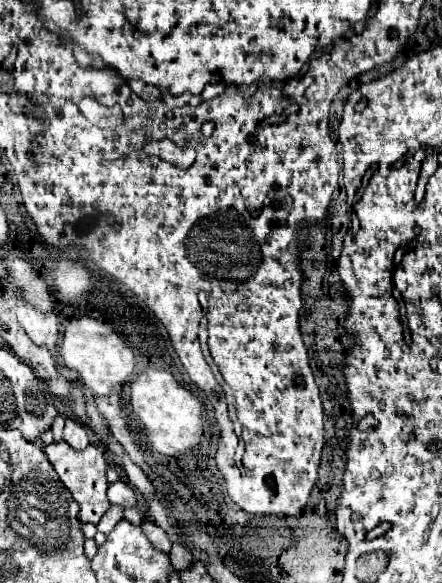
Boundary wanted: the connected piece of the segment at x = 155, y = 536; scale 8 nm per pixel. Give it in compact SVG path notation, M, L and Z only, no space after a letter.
M142 521L142 529L144 529L144 533L148 535L148 539L152 541L152 545L156 547L156 549L162 549L162 551L170 551L170 539L168 539L168 535L166 535L166 531L164 529L160 529L158 525L154 525L152 521Z

